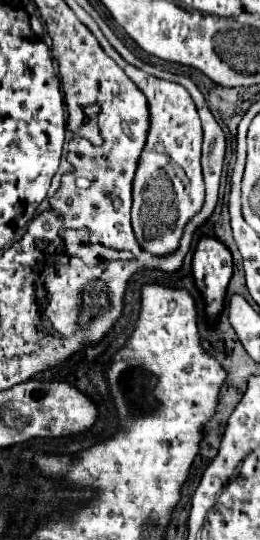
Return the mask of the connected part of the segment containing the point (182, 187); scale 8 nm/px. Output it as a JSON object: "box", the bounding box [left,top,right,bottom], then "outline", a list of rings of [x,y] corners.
{"box":[132,137,204,255],"outline":[[[146,137],[146,145],[132,181],[132,199],[132,227],[140,245],[158,255],[174,251],[186,221],[204,203],[200,153],[190,149],[190,153],[182,153],[182,161],[166,161],[166,153],[154,153],[154,149],[150,149],[150,137]]]}

